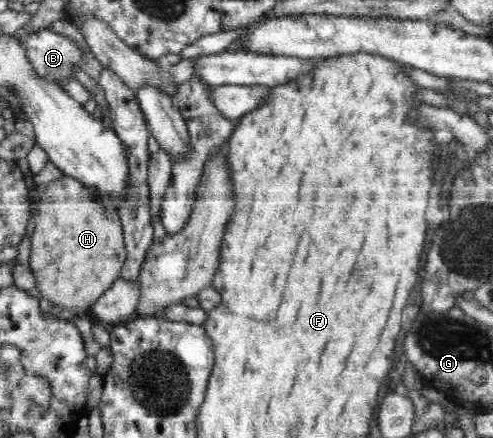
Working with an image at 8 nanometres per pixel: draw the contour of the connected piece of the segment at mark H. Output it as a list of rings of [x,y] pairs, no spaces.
[[[64,175],[59,181],[46,184],[38,215],[31,236],[31,255],[26,261],[36,277],[36,289],[46,301],[60,305],[74,315],[86,315],[86,311],[113,287],[116,279],[120,278],[121,269],[128,255],[118,209],[98,202],[96,191]]]

